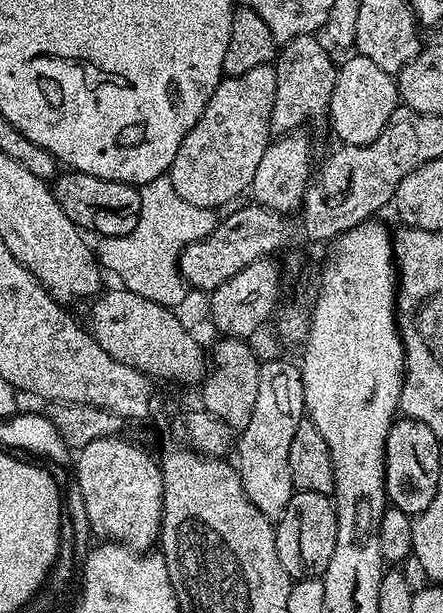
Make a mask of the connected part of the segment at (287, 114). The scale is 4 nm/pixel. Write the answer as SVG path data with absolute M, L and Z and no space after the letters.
M315 35L293 37L293 41L278 48L273 63L277 77L277 97L273 97L272 132L298 131L304 126L302 123L311 123L322 115L324 118L330 112L337 63L336 60L331 60L326 49L328 50L324 40Z

